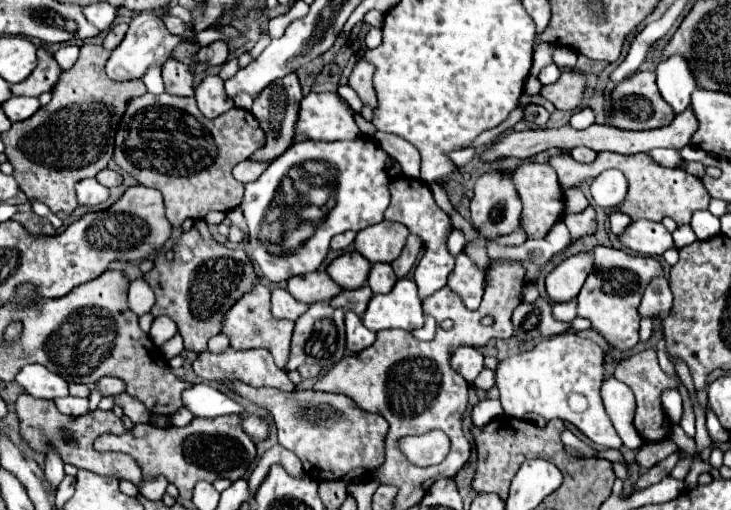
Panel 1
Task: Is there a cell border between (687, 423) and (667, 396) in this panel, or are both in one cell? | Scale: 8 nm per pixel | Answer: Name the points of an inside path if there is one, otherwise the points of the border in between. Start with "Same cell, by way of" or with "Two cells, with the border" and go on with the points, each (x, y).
Two cells, with the border (678, 390), (680, 395), (682, 396), (684, 406), (683, 416), (678, 421)

